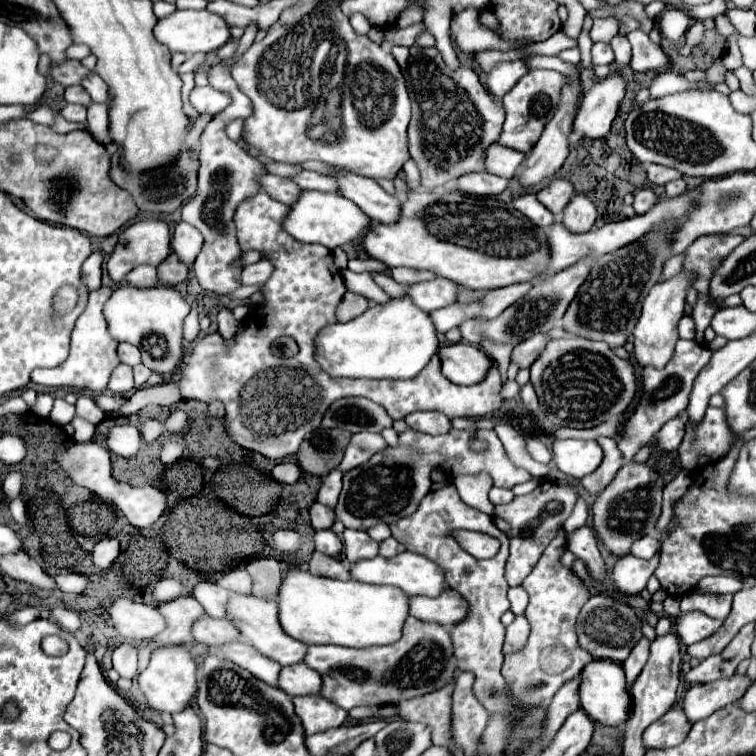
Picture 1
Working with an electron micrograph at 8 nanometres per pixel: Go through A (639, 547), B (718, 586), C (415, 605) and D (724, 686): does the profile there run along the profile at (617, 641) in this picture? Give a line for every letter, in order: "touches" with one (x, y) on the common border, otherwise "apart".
A: apart
B: apart
C: apart
D: apart

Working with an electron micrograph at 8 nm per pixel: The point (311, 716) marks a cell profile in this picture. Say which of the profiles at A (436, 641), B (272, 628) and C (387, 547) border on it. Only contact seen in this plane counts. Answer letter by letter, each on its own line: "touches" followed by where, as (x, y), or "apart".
A: touches (332, 701)
B: apart
C: apart

